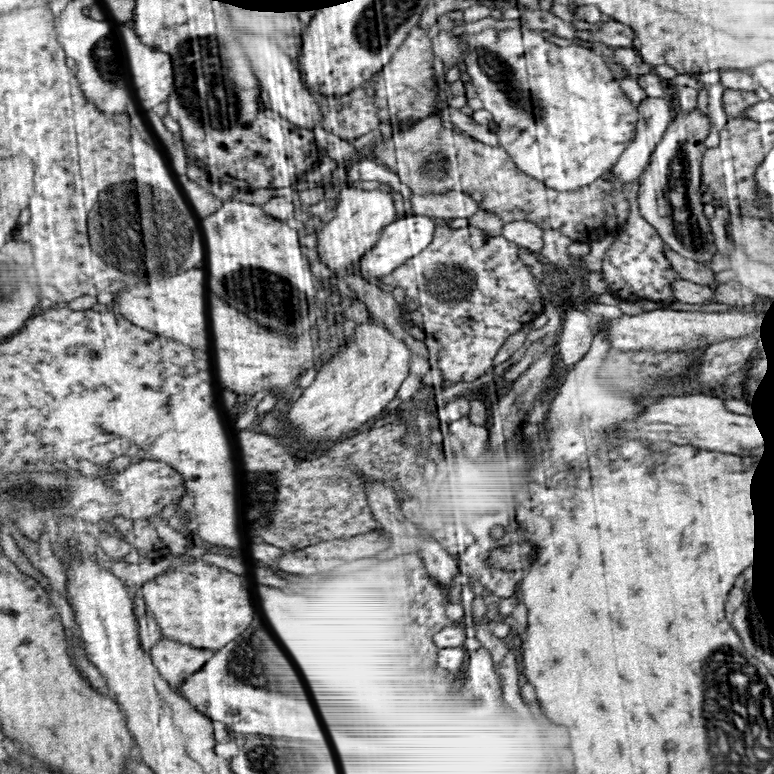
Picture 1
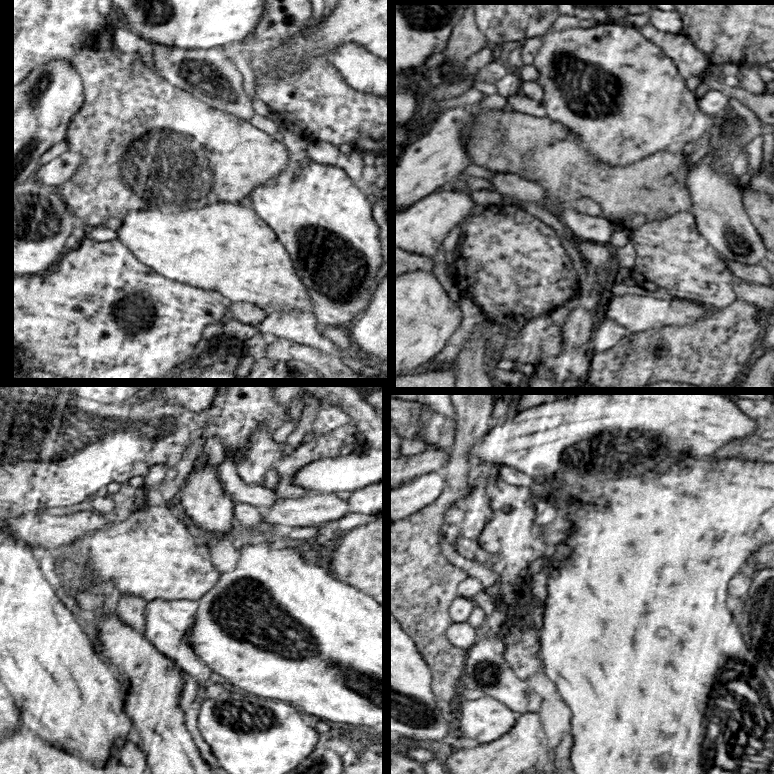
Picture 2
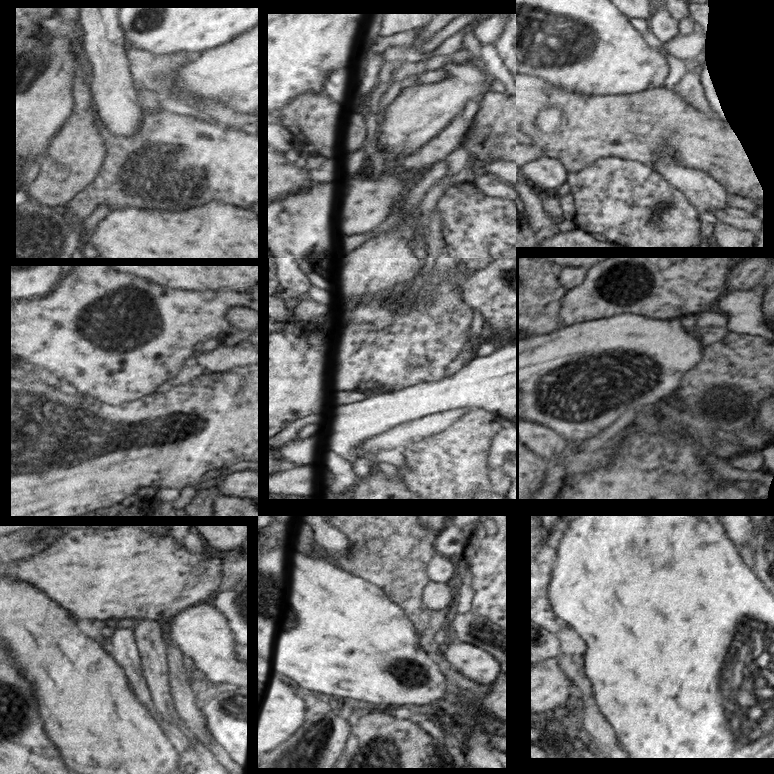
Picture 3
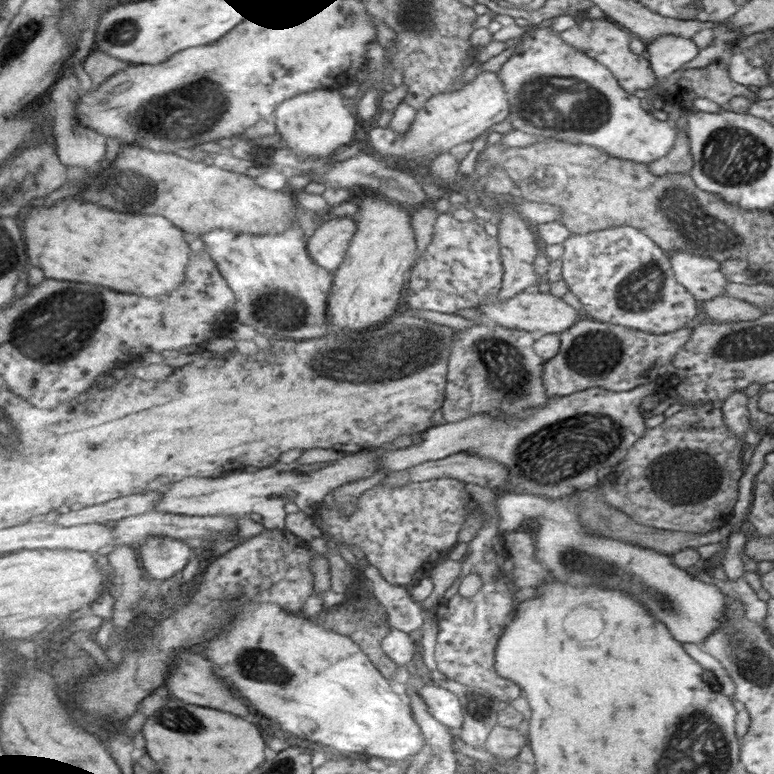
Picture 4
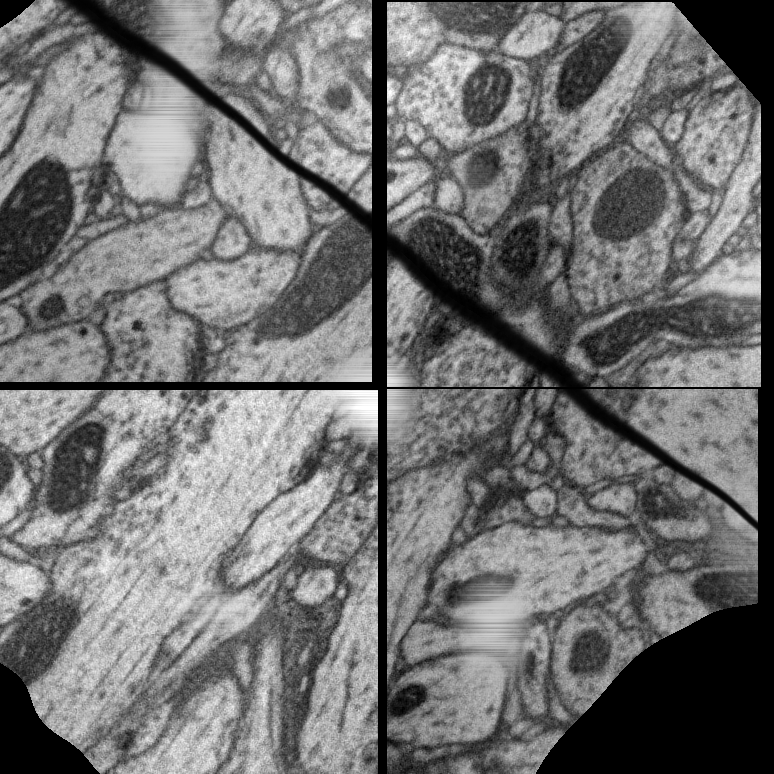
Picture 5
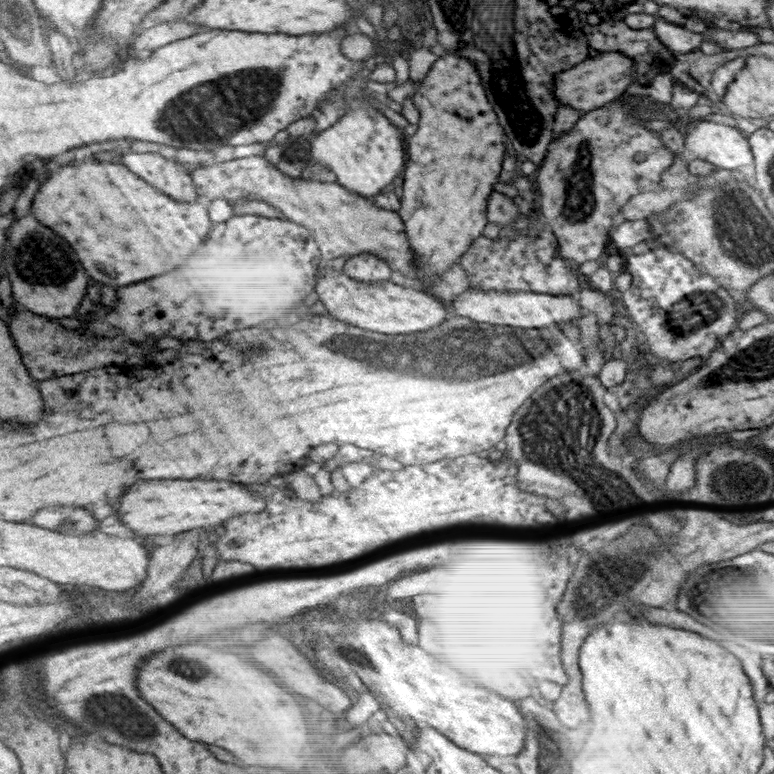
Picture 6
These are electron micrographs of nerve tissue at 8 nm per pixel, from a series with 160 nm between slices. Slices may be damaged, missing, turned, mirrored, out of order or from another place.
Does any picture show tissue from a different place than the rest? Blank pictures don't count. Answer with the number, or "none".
none

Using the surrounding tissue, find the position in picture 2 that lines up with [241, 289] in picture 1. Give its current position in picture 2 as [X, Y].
[292, 231]

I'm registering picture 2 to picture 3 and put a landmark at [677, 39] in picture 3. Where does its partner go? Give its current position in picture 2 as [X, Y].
[737, 105]

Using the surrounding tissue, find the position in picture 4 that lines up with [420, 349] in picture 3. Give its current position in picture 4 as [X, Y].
[389, 409]

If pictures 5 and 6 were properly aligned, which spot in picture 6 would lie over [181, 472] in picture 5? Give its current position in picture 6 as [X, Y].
[196, 391]

